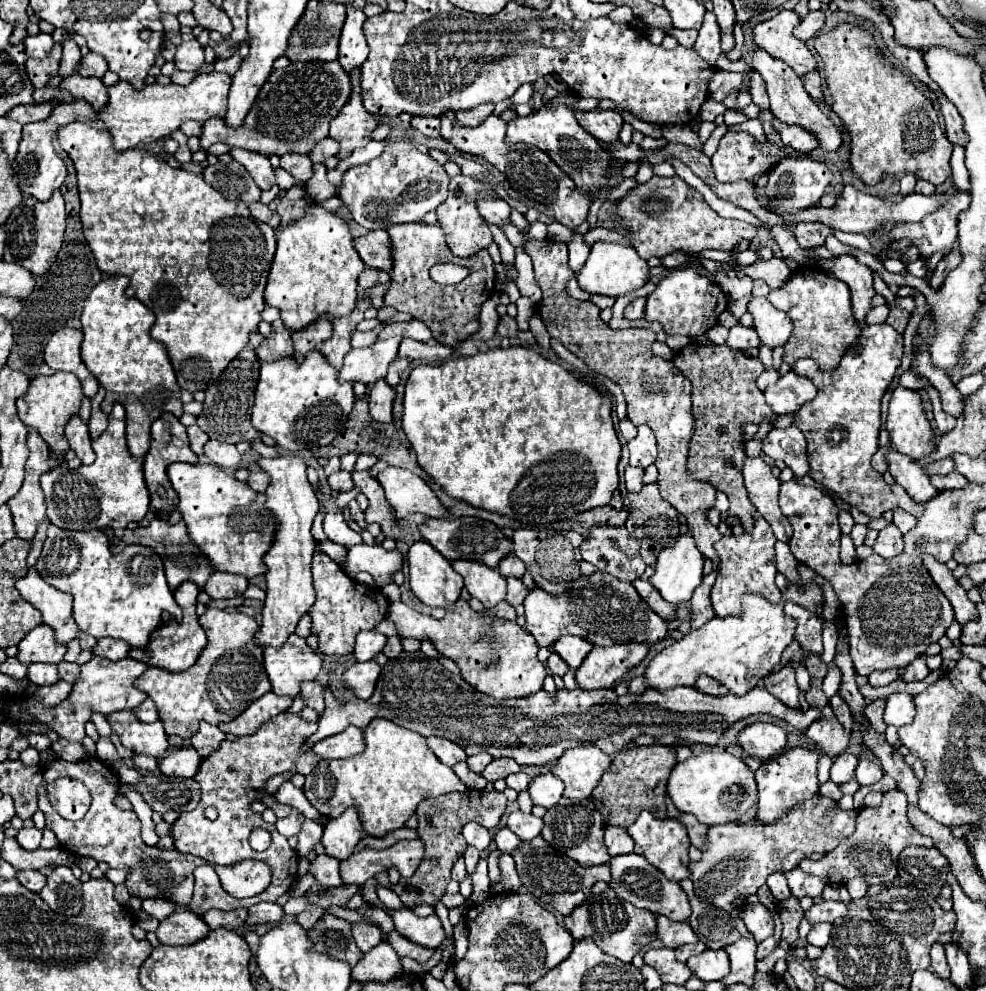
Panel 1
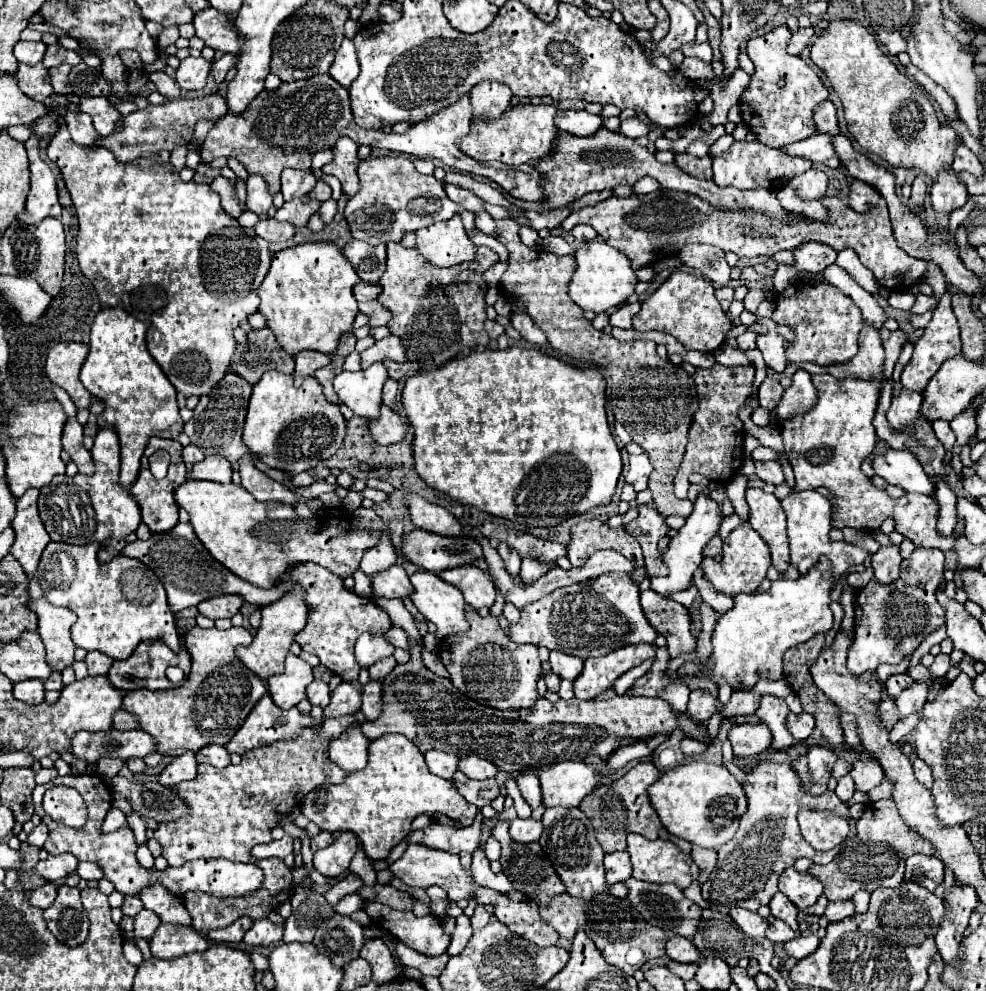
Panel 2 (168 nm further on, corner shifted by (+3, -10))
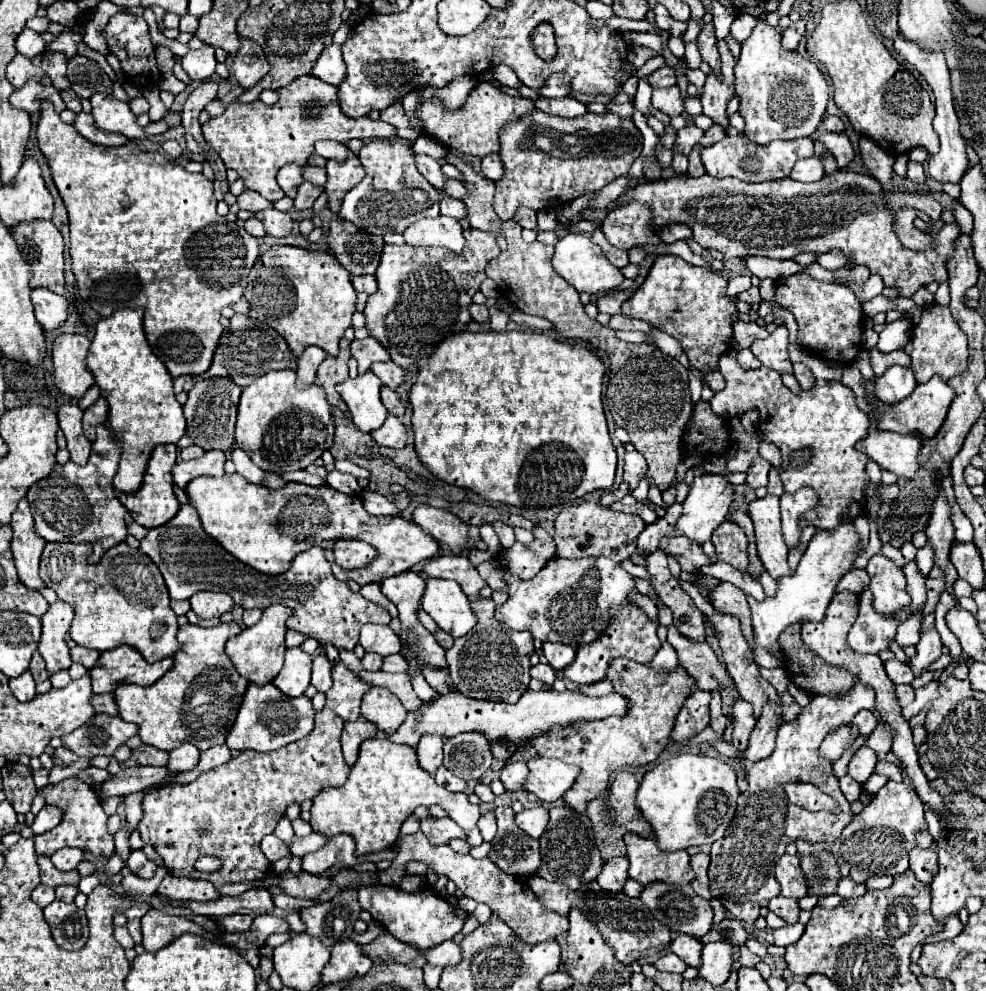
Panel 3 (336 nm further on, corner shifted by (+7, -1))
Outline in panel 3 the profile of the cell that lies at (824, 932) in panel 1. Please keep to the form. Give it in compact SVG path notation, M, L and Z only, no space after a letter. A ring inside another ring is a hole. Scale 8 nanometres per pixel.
M800 922L784 926L784 928L778 928L778 930L774 930L774 944L786 948L786 946L794 944L796 940L800 940L802 934L804 934L804 924L800 924Z

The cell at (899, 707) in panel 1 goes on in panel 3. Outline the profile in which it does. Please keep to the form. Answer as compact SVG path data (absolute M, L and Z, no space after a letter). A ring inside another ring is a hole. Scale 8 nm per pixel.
M934 626L920 632L920 642L916 644L916 650L918 650L918 656L910 660L910 666L914 674L920 676L926 670L926 666L930 666L934 660L942 656L942 640Z

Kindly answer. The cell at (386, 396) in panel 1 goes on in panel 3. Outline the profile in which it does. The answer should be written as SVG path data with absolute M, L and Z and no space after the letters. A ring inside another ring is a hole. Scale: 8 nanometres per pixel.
M388 416L386 422L382 424L382 428L372 432L372 438L380 444L380 446L388 446L394 450L402 450L406 446L406 428L402 424L400 418L396 416Z

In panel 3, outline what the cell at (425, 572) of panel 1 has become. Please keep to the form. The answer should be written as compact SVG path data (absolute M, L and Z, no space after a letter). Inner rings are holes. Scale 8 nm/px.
M426 580L422 608L434 618L440 630L460 638L476 626L476 614L470 608L468 596L452 580Z

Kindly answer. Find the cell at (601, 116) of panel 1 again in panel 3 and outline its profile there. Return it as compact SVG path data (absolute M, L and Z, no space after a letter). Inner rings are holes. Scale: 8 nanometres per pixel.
M536 98L534 106L542 112L548 114L556 114L556 116L564 116L564 118L576 118L576 116L584 116L588 110L582 102L574 100L574 98L560 98L560 100L550 100L550 98Z

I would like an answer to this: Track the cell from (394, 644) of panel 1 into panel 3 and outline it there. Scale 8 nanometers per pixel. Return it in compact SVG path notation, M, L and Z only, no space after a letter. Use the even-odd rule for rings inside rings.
M366 654L362 658L362 668L368 672L376 672L382 666L382 656L380 654Z

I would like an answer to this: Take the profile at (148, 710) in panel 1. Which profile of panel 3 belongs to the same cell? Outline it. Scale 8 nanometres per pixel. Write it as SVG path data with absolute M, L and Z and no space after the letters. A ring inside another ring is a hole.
M94 694L92 696L92 706L96 708L98 714L118 716L118 708L114 704L114 696L112 694Z

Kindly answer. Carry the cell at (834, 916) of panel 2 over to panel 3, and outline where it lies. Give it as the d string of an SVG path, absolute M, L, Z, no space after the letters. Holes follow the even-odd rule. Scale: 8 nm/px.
M842 878L842 882L838 884L838 894L840 894L844 900L848 900L848 898L858 898L858 896L862 896L866 890L868 890L866 884L856 884L856 882L850 880L850 878Z

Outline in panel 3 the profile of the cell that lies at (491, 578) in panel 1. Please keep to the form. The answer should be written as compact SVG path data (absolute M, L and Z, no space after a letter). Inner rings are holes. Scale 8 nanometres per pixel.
M464 554L462 556L436 556L426 562L426 566L422 568L422 574L426 578L456 580L466 596L476 596L486 584Z

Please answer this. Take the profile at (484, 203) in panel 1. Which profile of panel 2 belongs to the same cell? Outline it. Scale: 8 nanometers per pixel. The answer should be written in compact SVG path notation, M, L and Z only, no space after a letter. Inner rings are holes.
M444 185L444 189L446 189L448 197L450 197L454 203L458 203L460 207L464 207L464 209L468 209L468 211L472 211L472 213L478 213L478 211L484 209L484 201L482 201L480 197L476 197L472 191L466 191L466 189L454 187L454 185Z

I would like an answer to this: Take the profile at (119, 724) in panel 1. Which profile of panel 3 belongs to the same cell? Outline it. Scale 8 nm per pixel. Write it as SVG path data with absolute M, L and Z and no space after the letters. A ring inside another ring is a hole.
M96 714L88 724L74 730L70 736L64 736L62 742L78 756L112 756L114 750L136 732L136 724L130 724L120 716Z

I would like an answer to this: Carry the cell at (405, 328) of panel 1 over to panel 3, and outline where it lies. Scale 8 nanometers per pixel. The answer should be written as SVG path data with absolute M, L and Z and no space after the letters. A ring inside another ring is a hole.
M370 336L364 340L354 340L350 348L352 348L352 356L358 362L358 374L364 374L374 362L388 362L390 360L386 348Z

